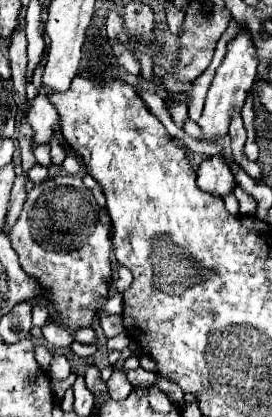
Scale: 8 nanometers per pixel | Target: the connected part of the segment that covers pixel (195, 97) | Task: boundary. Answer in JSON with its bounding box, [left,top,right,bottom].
[189,20,237,122]

